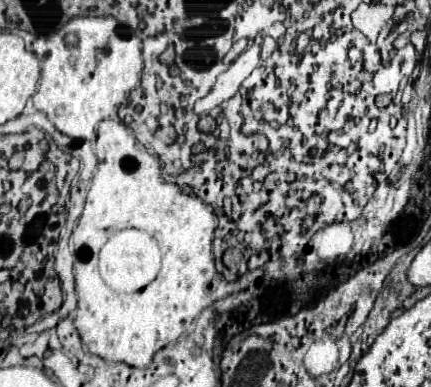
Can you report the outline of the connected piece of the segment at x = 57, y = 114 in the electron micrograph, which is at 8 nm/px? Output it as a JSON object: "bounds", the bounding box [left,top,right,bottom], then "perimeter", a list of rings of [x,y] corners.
{"bounds":[33,17,143,139],"perimeter":[[[75,17],[49,37],[39,37],[33,51],[41,61],[39,89],[33,105],[67,137],[95,139],[99,121],[117,113],[141,79],[143,59],[139,37],[115,17]]]}

